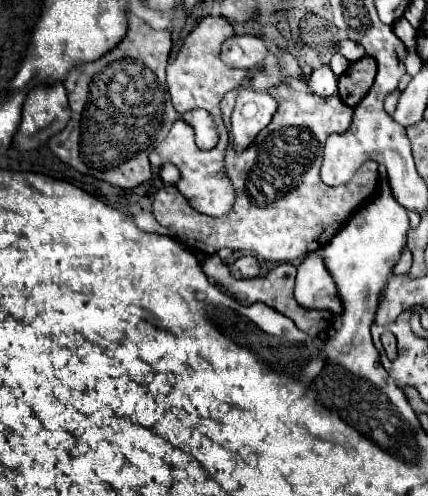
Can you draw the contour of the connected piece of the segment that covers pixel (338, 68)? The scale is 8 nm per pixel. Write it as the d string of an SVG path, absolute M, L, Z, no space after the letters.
M335 53L333 55L333 59L331 59L331 63L329 63L329 67L333 69L333 73L339 77L339 75L343 75L345 71L347 71L347 65L351 65L341 53Z

